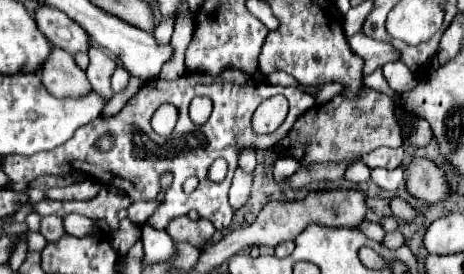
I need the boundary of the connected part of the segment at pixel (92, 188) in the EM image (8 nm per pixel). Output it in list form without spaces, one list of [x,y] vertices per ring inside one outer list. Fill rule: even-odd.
[[[86,179],[82,185],[70,187],[52,187],[46,191],[48,199],[92,199],[100,191],[100,185],[94,179]]]

